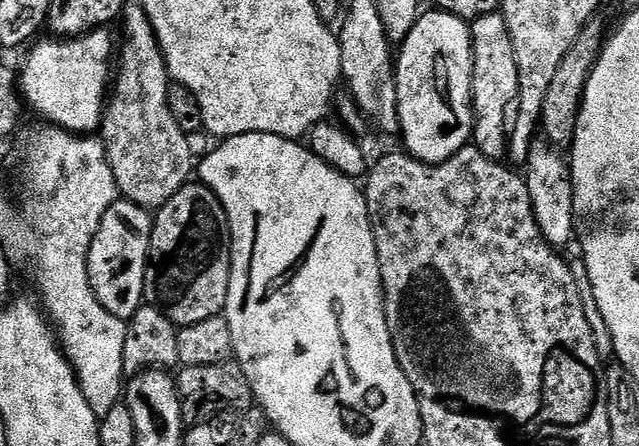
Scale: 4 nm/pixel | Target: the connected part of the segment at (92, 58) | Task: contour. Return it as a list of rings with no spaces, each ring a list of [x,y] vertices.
[[[109,30],[72,38],[41,38],[28,49],[25,69],[19,72],[19,91],[24,103],[42,116],[42,121],[74,134],[93,134],[101,127],[111,77],[115,72],[115,36]]]

